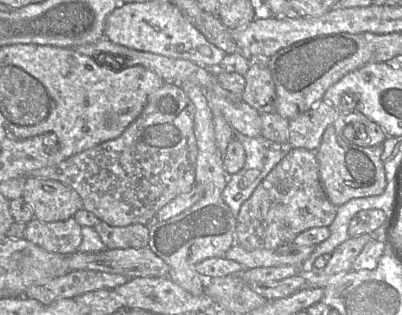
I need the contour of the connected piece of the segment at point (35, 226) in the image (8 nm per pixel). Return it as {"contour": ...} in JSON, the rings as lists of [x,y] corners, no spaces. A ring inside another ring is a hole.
{"contour":[[[72,217],[65,221],[40,222],[36,218],[26,223],[24,239],[50,253],[73,254],[78,251],[82,242],[82,226]]]}

